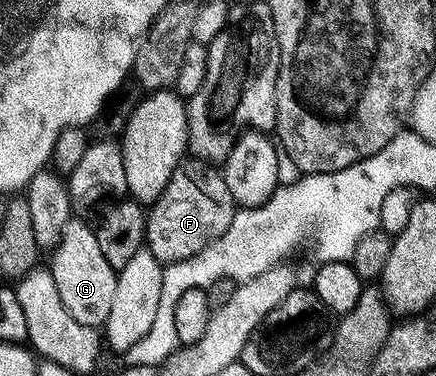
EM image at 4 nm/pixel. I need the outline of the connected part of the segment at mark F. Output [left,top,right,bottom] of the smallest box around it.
[145,159,237,266]

